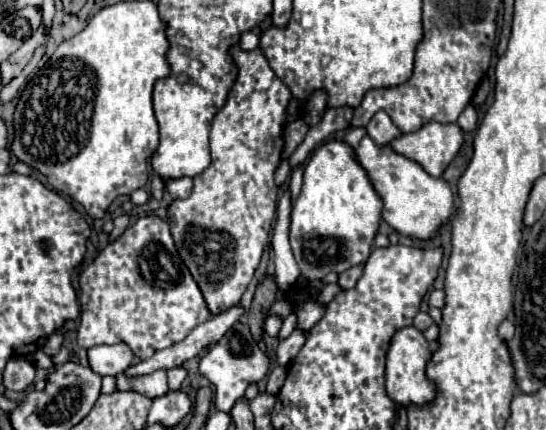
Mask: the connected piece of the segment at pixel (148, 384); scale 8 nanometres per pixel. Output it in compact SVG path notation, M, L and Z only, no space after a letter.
M156 370L152 374L144 374L140 378L128 378L124 372L116 376L116 390L136 390L138 394L144 394L146 398L158 398L168 392L166 382L166 370Z

